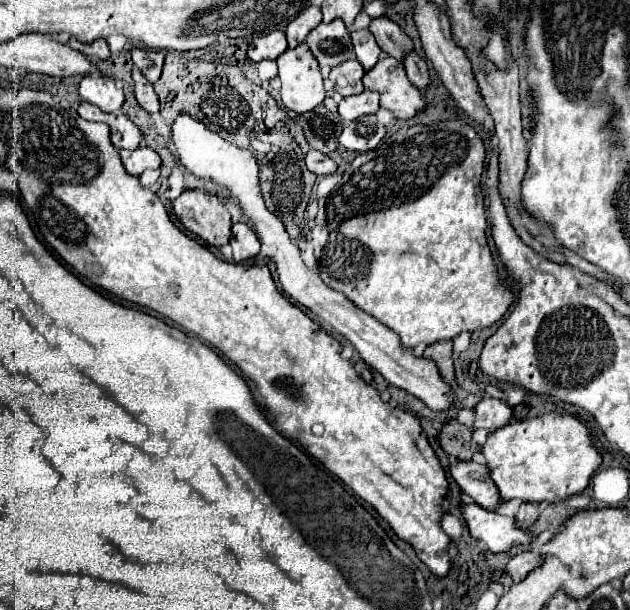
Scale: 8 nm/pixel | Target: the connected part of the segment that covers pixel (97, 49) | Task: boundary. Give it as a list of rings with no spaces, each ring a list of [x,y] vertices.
[[[71,38],[71,40],[69,40],[69,46],[71,46],[73,50],[83,52],[83,54],[85,54],[87,58],[91,58],[91,60],[107,60],[107,58],[109,58],[109,46],[107,46],[105,40],[95,40],[95,42],[91,42],[91,44],[83,44],[83,42]]]

